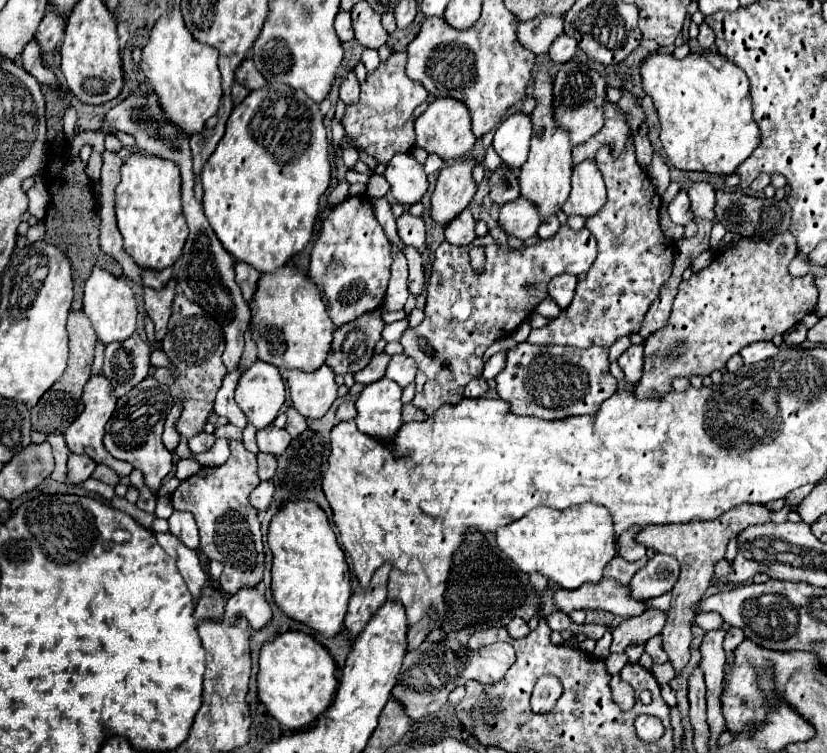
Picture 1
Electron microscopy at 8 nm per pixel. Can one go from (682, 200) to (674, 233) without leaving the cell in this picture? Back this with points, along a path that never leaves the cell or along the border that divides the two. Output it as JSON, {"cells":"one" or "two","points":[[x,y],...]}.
{"cells":"two","points":[[667,207],[670,219],[674,223],[677,223],[678,225],[685,226]]}

